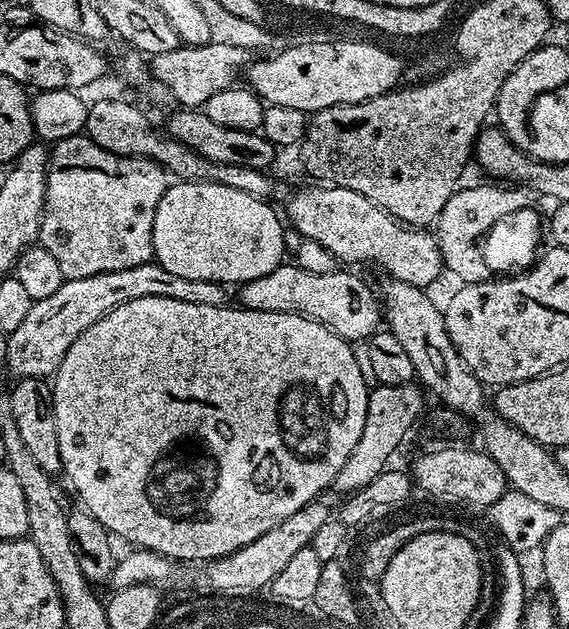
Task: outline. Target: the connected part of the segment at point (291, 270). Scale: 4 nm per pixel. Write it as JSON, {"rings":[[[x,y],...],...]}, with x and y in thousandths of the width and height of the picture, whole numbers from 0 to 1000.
{"rings":[[[494,417],[475,436],[460,436],[460,442],[446,442],[439,448],[420,453],[420,488],[453,493],[455,496],[515,496],[525,502],[543,502],[548,509],[569,515],[583,528],[591,528],[613,544],[645,542],[656,528],[663,526],[671,515],[671,490],[664,482],[663,466],[633,439],[624,439],[624,431],[592,429],[580,436],[543,436],[531,429],[517,417]]]}

